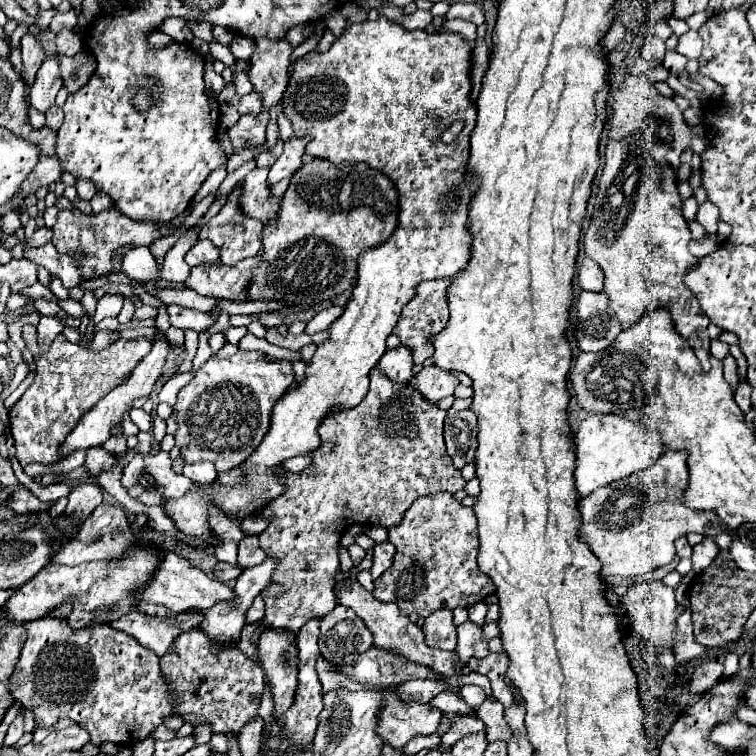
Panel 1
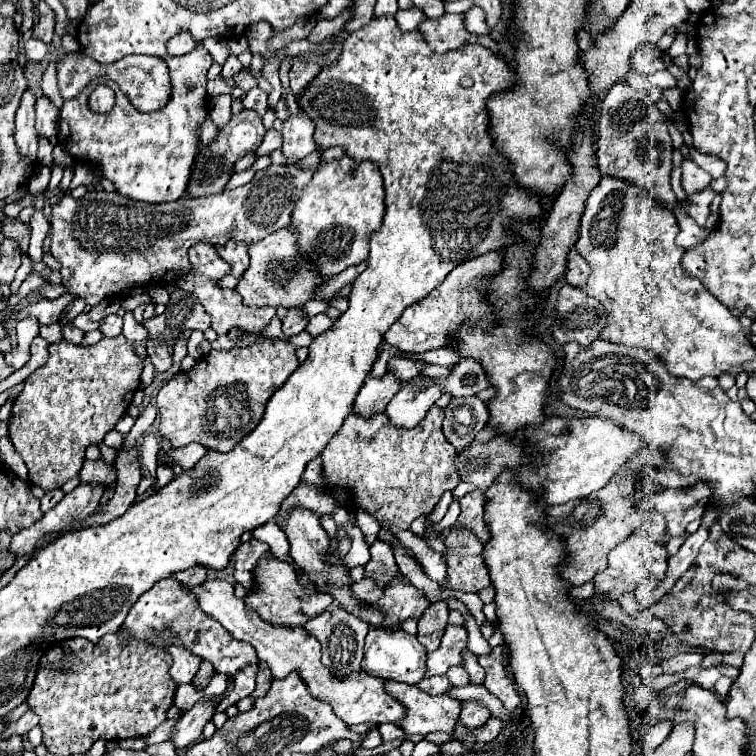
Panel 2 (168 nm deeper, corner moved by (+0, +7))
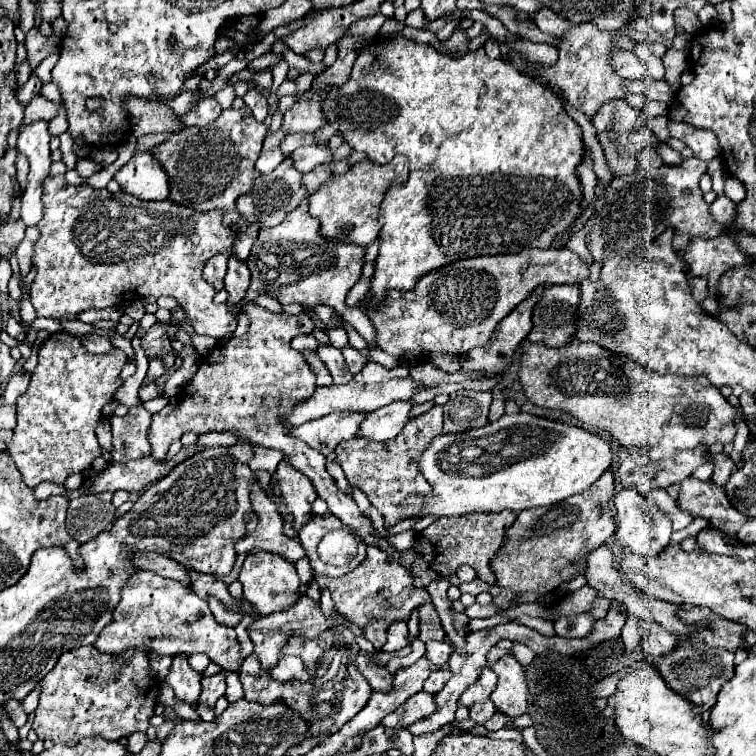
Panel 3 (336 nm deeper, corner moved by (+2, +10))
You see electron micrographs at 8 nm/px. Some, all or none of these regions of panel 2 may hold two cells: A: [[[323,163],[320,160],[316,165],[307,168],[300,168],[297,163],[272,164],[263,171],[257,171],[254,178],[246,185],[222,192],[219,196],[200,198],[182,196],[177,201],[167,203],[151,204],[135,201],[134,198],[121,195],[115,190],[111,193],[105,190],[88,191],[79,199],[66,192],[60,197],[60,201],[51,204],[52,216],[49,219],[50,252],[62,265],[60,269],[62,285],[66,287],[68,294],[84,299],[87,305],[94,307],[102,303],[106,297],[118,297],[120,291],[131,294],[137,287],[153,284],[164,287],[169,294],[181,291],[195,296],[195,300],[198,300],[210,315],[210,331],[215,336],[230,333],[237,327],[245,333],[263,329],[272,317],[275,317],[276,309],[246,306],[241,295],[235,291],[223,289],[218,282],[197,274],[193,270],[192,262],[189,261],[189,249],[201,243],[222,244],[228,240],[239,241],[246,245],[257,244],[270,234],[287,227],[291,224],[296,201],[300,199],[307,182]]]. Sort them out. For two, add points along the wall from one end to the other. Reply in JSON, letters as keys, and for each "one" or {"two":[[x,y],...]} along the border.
{"A":"one"}

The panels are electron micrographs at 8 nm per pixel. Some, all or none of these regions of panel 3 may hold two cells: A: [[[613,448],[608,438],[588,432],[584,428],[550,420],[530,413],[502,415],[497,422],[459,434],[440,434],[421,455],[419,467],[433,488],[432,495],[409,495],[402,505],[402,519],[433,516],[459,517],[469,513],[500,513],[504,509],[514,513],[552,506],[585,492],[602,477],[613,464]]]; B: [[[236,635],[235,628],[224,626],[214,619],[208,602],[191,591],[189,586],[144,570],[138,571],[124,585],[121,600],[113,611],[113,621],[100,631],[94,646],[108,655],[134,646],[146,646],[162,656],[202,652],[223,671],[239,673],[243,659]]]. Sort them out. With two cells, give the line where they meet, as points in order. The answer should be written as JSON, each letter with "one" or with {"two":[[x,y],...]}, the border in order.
{"A":"one","B":"one"}

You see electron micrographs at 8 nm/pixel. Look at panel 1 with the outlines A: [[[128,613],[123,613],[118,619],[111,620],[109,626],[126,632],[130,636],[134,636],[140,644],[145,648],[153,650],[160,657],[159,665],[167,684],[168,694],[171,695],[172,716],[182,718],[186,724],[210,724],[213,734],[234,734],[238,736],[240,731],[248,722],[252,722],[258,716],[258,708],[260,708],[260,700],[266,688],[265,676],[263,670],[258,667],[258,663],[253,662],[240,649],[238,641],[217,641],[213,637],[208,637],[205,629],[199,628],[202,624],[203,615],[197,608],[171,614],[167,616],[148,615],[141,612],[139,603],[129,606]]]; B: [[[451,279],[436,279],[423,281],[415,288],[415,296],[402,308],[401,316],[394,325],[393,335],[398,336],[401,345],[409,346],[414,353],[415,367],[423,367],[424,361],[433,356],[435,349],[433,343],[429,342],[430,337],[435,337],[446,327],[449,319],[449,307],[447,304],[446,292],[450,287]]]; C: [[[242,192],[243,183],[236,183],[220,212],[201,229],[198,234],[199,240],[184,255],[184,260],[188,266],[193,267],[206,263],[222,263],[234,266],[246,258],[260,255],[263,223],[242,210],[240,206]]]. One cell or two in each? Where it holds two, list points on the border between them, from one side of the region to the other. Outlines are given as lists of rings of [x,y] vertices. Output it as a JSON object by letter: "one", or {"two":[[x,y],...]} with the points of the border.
{"A":{"two":[[198,627],[190,627],[182,631],[173,640],[170,648],[160,657]]},"B":"one","C":{"two":[[199,239],[206,238],[217,248],[220,262]]}}

